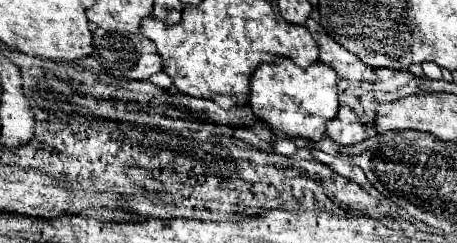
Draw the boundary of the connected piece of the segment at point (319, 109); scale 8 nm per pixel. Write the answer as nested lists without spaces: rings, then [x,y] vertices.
[[[279,57],[273,65],[261,63],[251,73],[249,91],[247,105],[275,137],[321,141],[325,137],[325,121],[331,121],[339,109],[337,73],[333,73],[329,65],[321,65],[321,61],[305,69],[293,65],[293,61],[285,57]]]

